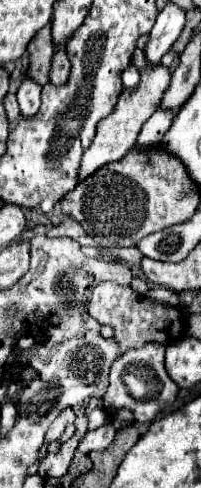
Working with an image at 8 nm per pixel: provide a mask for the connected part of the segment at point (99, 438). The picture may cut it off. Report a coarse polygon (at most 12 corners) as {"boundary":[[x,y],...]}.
{"boundary":[[111,423],[87,431],[79,443],[81,453],[103,451],[113,441]]}

